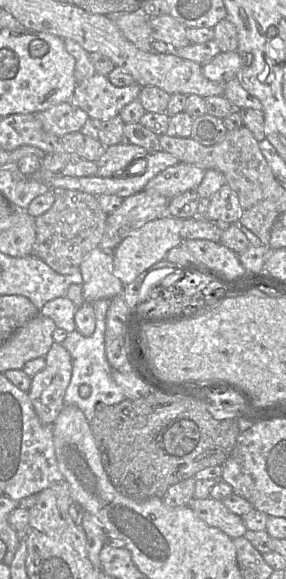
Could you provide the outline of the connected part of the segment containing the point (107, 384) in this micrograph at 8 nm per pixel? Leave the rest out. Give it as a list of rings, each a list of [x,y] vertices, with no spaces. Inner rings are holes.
[[[99,299],[92,303],[95,313],[95,330],[91,336],[85,337],[77,330],[74,330],[68,333],[66,339],[61,343],[69,352],[72,360],[72,374],[65,392],[64,404],[78,407],[84,413],[88,422],[92,421],[95,414],[95,406],[98,403],[116,405],[126,399],[123,390],[112,378],[113,369],[106,358],[105,329],[109,301],[107,299]],[[81,385],[88,385],[91,389],[87,398],[82,398],[79,394]]]

